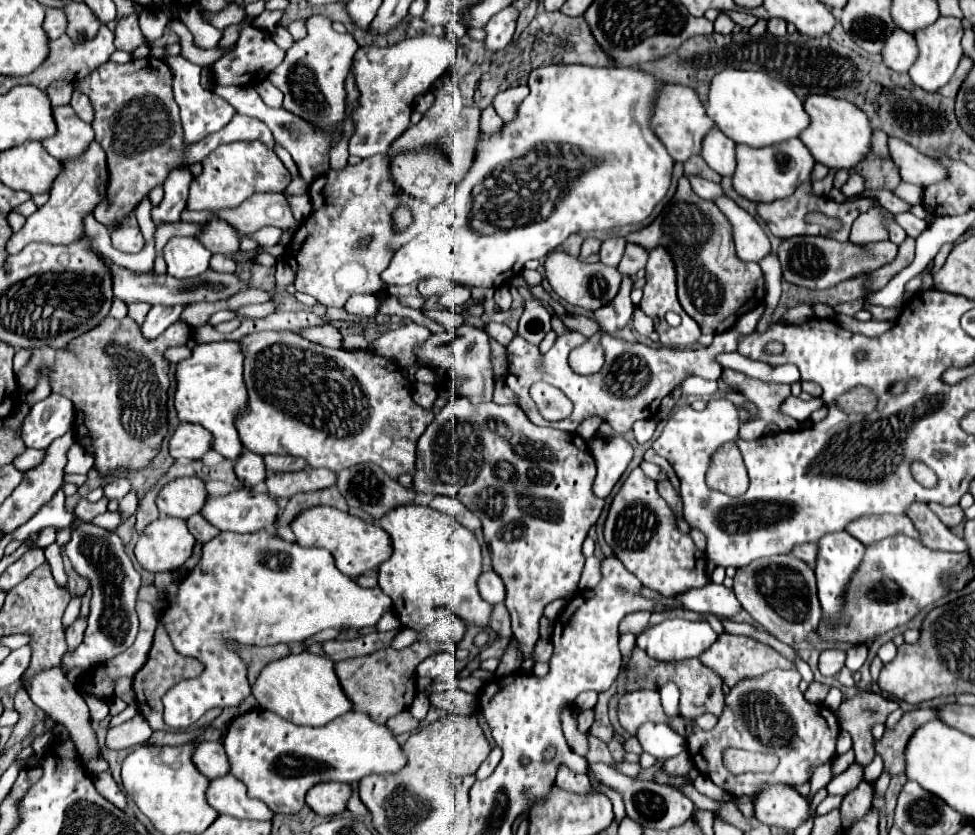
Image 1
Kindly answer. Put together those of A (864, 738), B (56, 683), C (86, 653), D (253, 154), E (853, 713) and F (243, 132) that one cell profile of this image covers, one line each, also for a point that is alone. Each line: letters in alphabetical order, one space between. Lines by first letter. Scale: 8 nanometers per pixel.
A E
B
C
D
F

